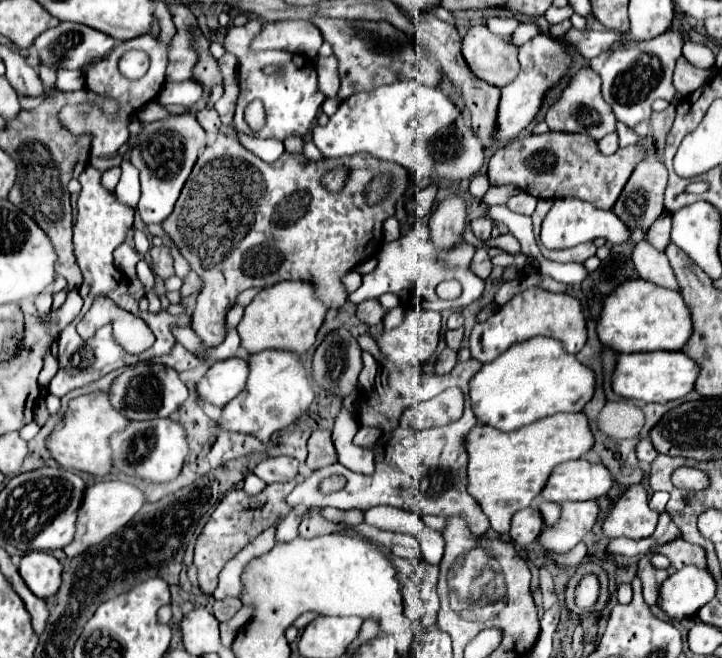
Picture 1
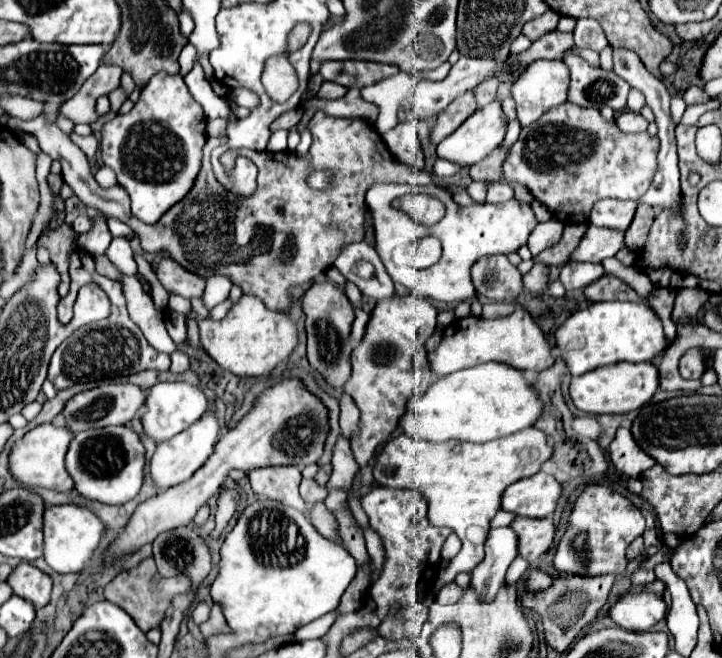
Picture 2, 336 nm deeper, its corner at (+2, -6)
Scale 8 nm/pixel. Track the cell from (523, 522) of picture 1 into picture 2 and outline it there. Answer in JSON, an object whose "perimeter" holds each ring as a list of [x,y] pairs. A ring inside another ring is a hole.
{"perimeter":[[[509,527],[491,529],[485,541],[485,559],[473,569],[471,585],[477,599],[491,603],[503,585],[503,577],[511,561],[517,557],[517,535]]]}

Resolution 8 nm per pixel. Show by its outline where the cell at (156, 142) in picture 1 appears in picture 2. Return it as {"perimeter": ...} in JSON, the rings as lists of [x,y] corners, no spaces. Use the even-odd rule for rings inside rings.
{"perimeter":[[[157,73],[141,89],[141,97],[127,115],[117,115],[109,119],[101,129],[101,159],[117,175],[117,183],[129,193],[131,211],[143,223],[157,223],[165,211],[179,203],[193,187],[201,169],[201,149],[207,141],[205,135],[205,113],[201,105],[191,97],[181,75]]]}

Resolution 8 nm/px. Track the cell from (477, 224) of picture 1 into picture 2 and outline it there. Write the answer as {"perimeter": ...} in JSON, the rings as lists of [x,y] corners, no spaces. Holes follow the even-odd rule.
{"perimeter":[[[481,257],[471,269],[473,285],[489,301],[515,301],[523,293],[521,273],[507,257]]]}

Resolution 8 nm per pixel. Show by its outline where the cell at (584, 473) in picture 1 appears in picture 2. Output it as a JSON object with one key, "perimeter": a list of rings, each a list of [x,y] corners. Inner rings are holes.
{"perimeter":[[[547,473],[519,479],[501,495],[501,509],[519,517],[549,517],[555,511],[561,485]]]}

